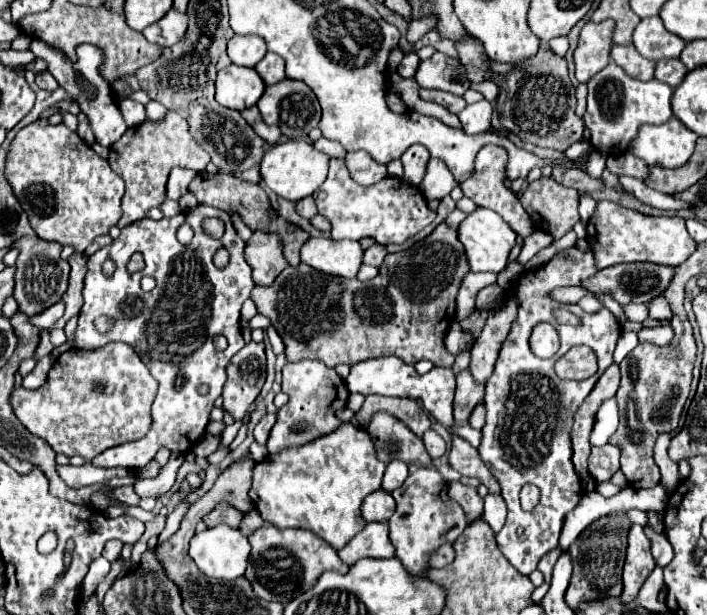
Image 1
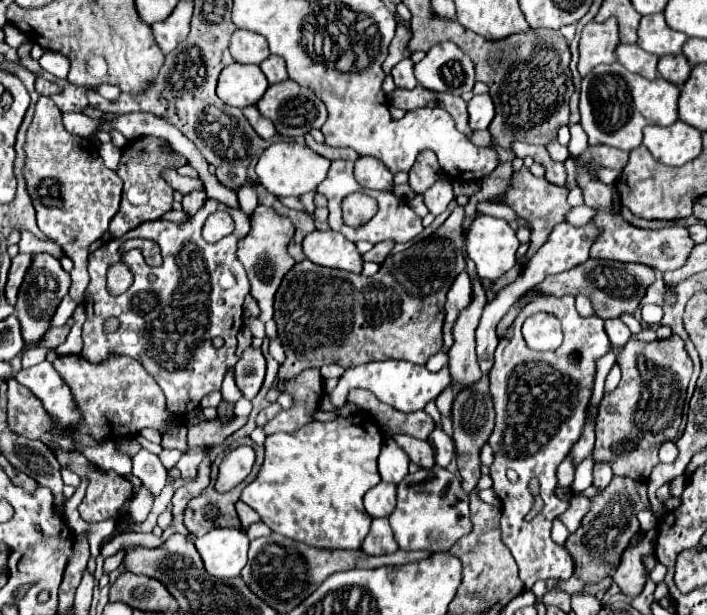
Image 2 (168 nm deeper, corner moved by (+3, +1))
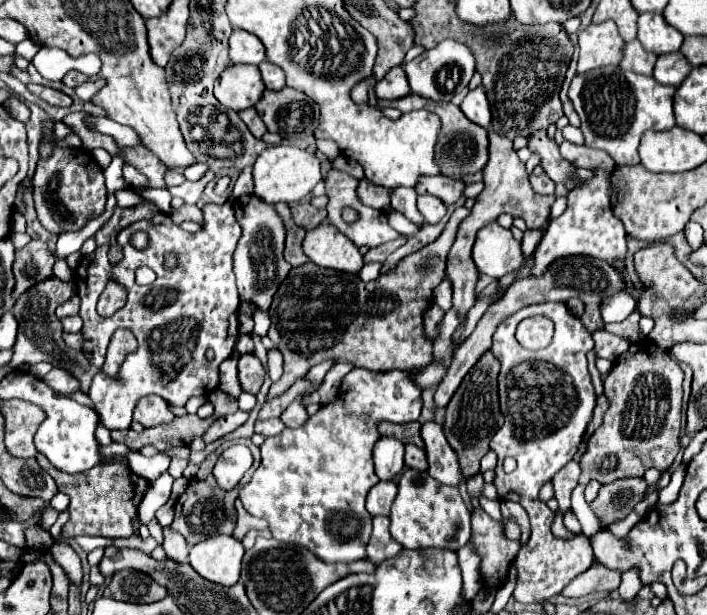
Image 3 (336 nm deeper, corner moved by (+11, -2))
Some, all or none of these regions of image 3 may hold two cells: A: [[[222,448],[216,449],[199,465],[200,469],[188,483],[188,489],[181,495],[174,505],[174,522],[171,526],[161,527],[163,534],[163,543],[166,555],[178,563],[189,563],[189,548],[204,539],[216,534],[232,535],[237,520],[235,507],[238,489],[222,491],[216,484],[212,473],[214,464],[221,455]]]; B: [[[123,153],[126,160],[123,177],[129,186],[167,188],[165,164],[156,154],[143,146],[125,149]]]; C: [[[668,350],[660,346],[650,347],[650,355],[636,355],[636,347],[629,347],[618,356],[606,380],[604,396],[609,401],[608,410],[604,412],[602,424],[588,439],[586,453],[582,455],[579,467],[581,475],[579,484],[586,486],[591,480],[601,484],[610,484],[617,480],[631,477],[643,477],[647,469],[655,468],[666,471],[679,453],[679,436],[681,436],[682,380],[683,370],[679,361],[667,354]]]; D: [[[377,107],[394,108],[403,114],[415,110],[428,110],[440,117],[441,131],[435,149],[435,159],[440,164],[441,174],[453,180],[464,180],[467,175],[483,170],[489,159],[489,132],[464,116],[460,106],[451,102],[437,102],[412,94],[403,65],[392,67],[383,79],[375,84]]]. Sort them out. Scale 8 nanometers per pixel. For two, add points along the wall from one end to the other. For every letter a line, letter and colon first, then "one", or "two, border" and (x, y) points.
A: two, border (171, 525), (184, 537), (189, 547)
B: two, border (126, 164), (128, 163), (138, 170), (147, 179), (149, 185)
C: one
D: two, border (410, 93), (399, 98), (378, 100)

